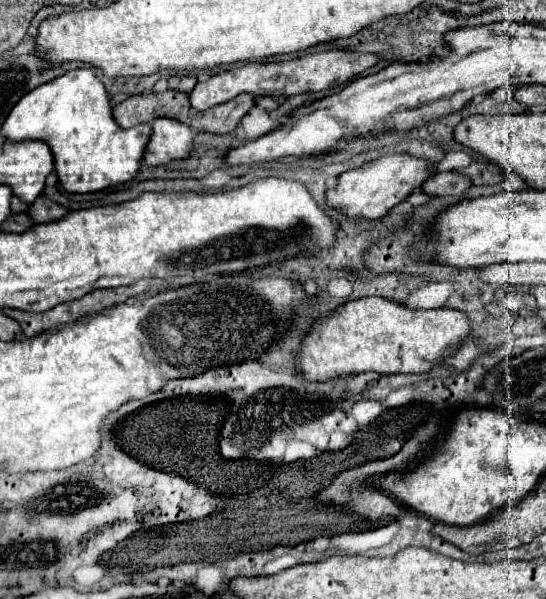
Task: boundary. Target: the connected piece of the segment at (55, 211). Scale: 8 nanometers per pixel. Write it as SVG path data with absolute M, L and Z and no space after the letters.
M39 196L39 198L31 204L29 214L31 214L31 218L33 218L35 222L41 224L41 222L55 222L55 220L61 220L63 216L69 214L69 210L63 208L61 204L57 204L57 202L45 198L45 196Z

